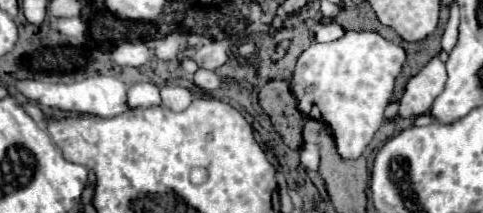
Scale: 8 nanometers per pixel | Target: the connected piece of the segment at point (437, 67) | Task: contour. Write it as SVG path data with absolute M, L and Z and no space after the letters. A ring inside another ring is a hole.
M440 57L430 59L428 65L422 67L418 75L414 75L400 101L398 115L400 117L418 117L430 111L434 99L442 93L446 83L446 69Z

